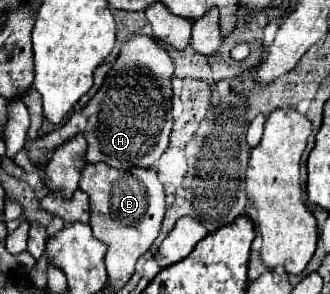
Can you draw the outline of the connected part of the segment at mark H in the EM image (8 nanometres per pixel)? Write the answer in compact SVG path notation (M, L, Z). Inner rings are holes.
M135 32L121 48L117 60L107 72L103 86L87 102L87 106L73 114L65 126L55 132L37 138L29 146L29 158L33 164L45 154L83 132L87 138L87 162L105 162L113 168L155 168L161 154L167 150L173 128L173 70L175 64L167 50L143 32Z

